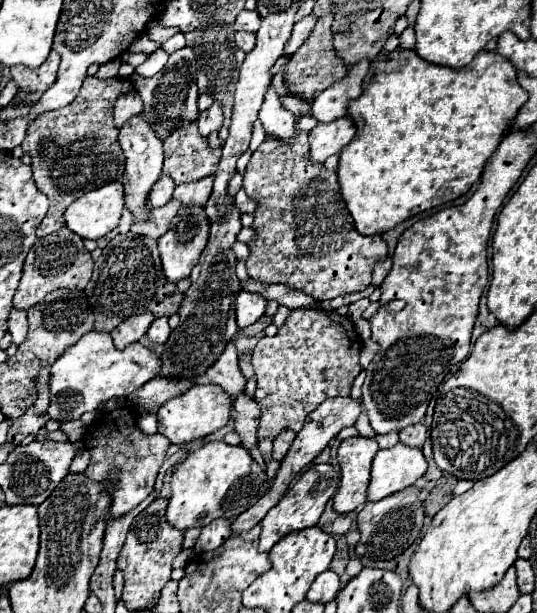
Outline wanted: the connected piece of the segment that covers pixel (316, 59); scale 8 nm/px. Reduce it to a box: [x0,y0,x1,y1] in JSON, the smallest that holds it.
[284,18,348,100]

